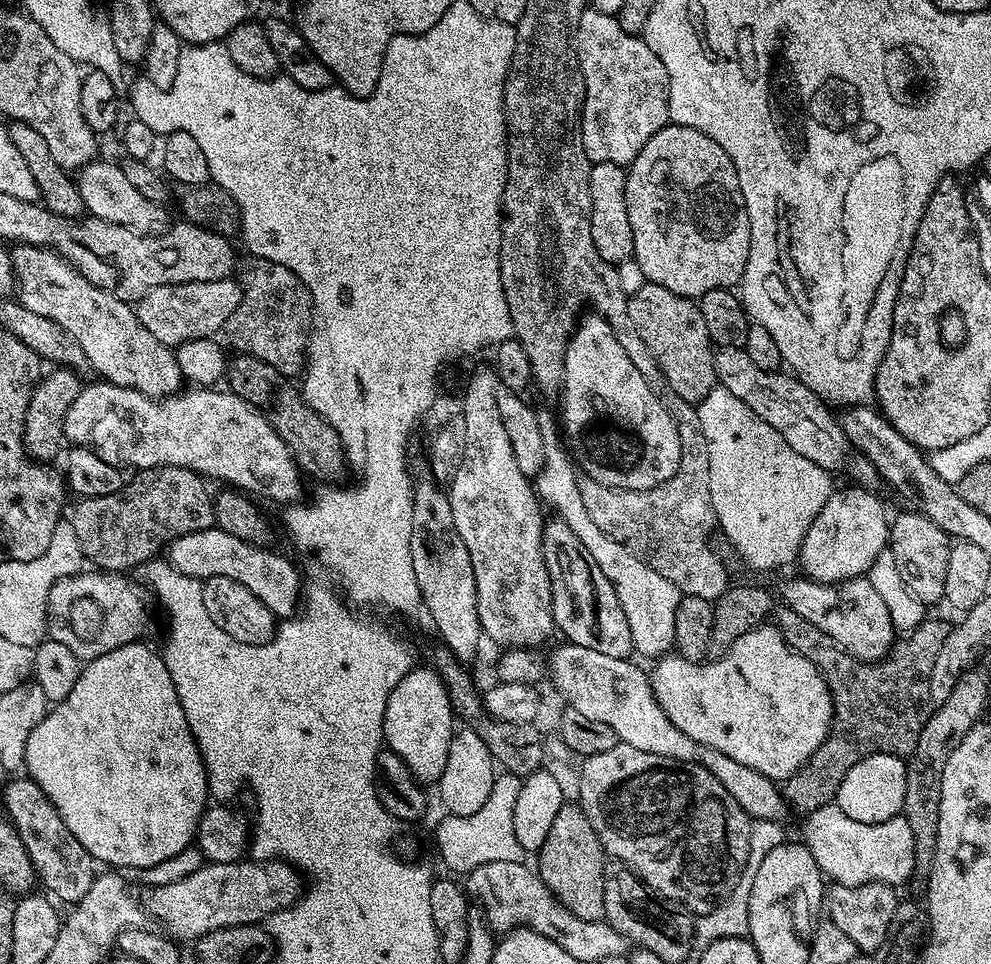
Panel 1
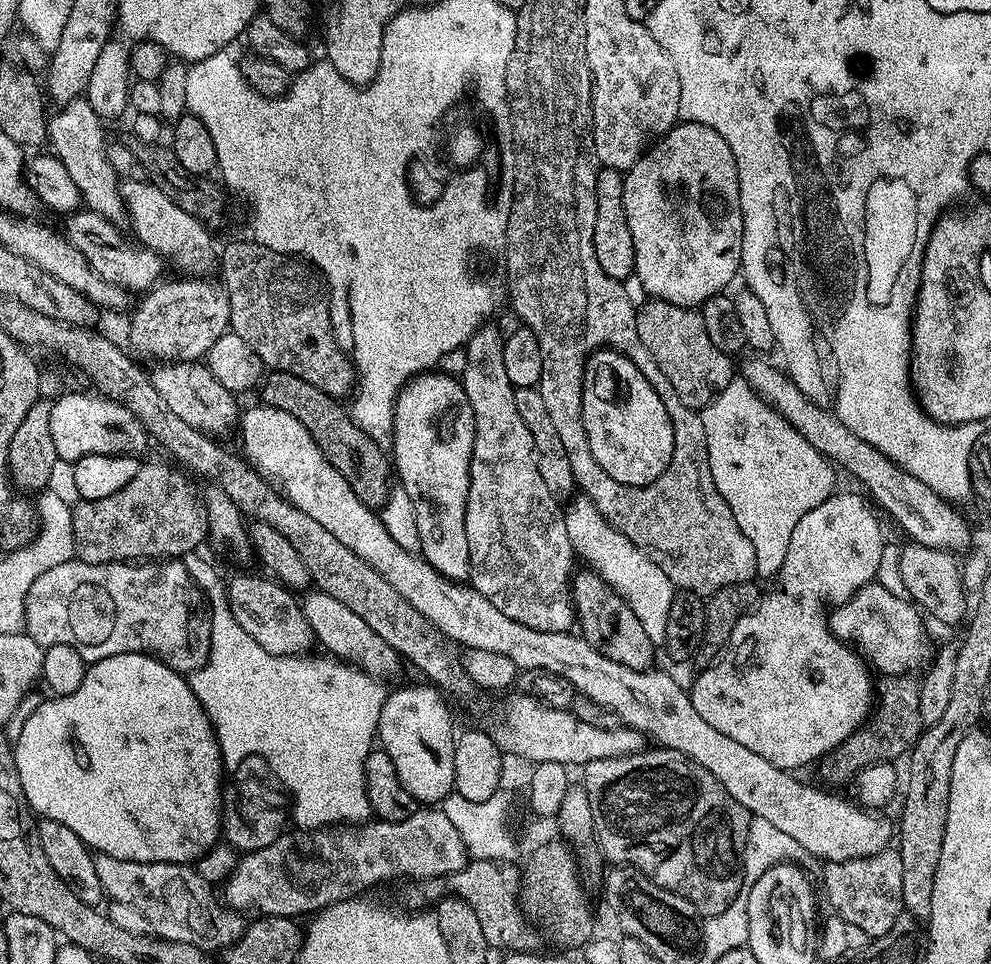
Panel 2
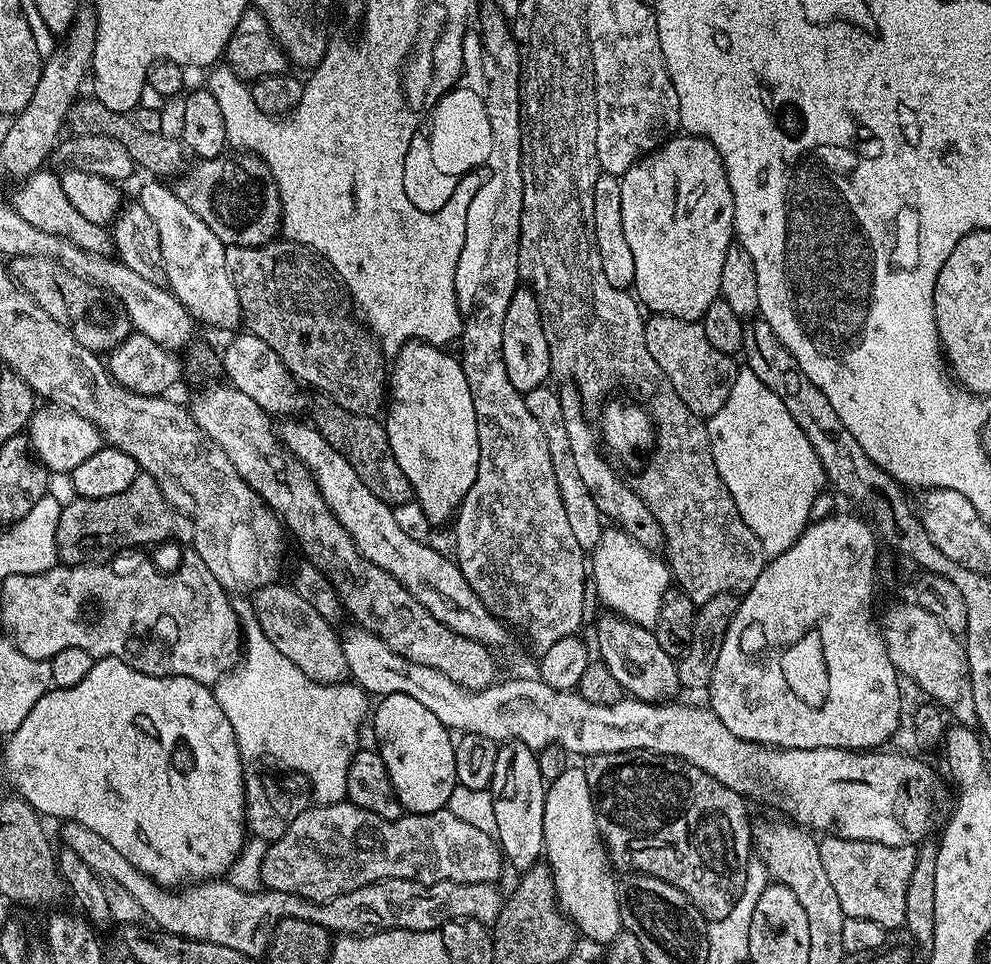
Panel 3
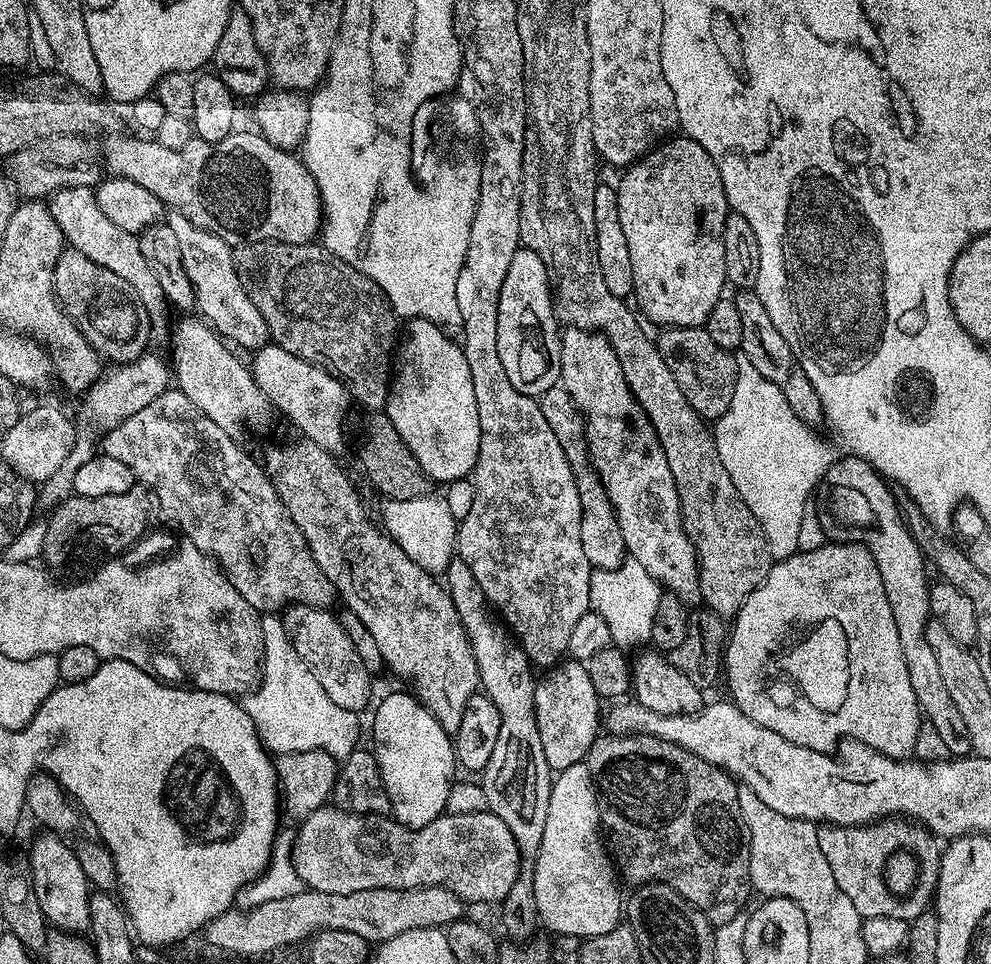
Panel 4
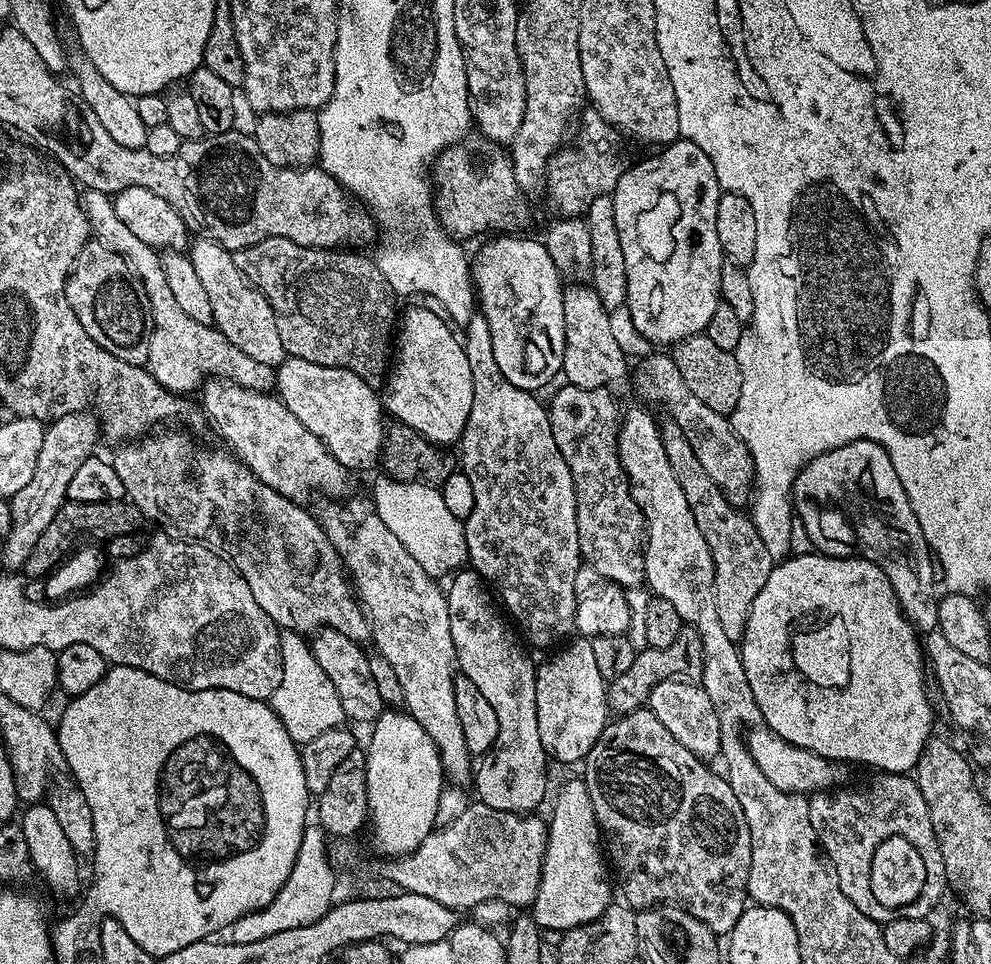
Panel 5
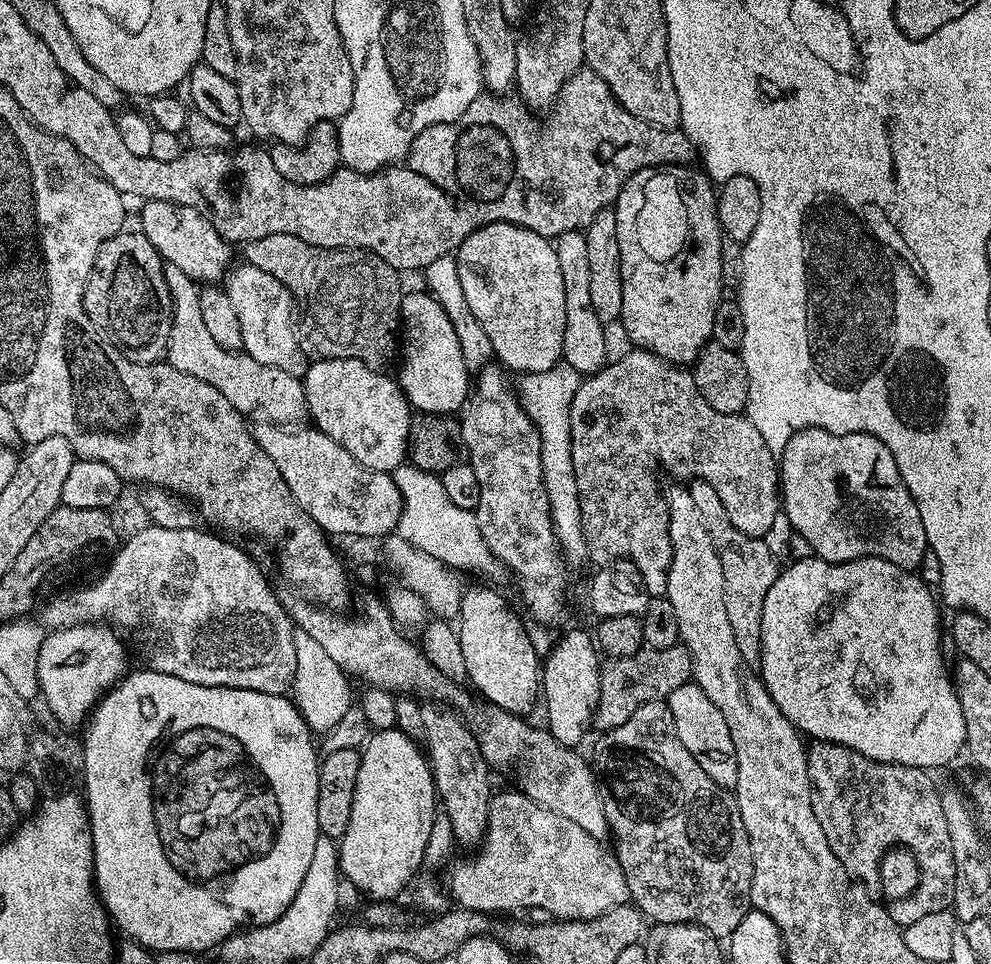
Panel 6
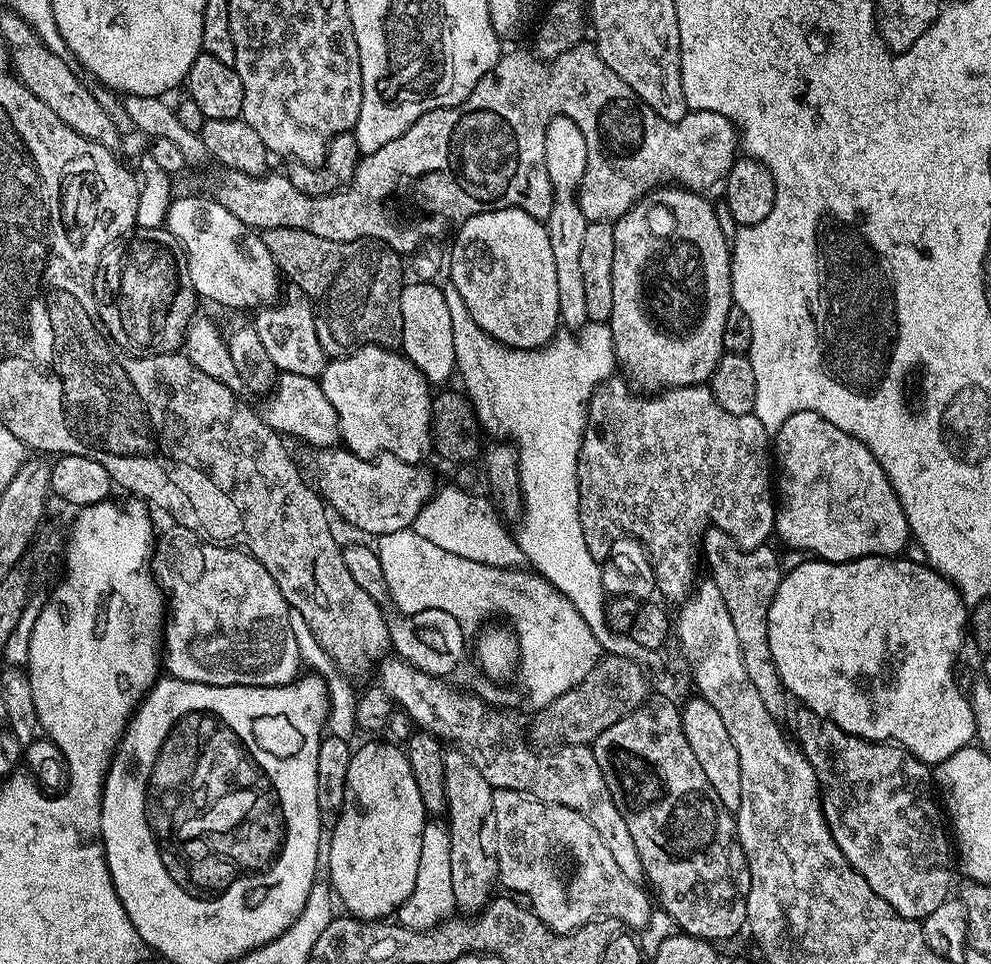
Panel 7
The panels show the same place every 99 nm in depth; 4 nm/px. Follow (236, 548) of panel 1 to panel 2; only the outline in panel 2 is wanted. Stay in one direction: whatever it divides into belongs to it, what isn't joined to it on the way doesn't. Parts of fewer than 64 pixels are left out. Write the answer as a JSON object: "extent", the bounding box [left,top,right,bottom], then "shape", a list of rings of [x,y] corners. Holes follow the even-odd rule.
{"extent":[302,590,402,678],"shape":[[[319,590],[309,591],[308,594],[309,596],[302,600],[304,617],[306,622],[310,622],[315,643],[321,644],[324,647],[321,649],[325,653],[342,660],[355,662],[373,678],[399,674],[402,657],[382,638],[378,638],[378,634],[374,630],[370,630],[370,626],[366,626],[366,622],[362,622],[362,618],[358,618],[358,614],[354,614],[354,610],[350,610],[350,606],[342,606],[342,602],[338,602],[338,598],[330,598],[330,594]]]}

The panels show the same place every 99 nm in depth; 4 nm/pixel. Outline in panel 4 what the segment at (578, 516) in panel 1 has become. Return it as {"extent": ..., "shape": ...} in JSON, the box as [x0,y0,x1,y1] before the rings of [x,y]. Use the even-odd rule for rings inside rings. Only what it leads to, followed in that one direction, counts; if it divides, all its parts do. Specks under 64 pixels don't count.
{"extent":[590,558,661,650],"shape":[[[628,558],[616,568],[593,571],[590,578],[590,608],[610,626],[612,644],[615,647],[621,650],[636,647],[639,649],[652,639],[654,613],[658,607],[661,591],[660,581],[646,574],[646,570],[637,560]]]}

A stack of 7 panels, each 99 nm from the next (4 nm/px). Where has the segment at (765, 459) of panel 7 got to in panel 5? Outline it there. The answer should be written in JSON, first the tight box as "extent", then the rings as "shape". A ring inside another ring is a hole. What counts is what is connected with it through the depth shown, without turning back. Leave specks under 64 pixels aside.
{"extent":[547,350,756,590],"shape":[[[656,350],[643,357],[639,361],[640,369],[637,372],[635,369],[634,380],[636,376],[636,384],[640,387],[641,394],[649,400],[649,405],[664,404],[667,415],[676,421],[678,427],[684,431],[686,439],[694,446],[706,474],[710,474],[710,478],[718,482],[722,494],[726,494],[734,507],[743,509],[751,501],[756,474],[748,448],[732,429],[731,419],[725,413],[710,410],[706,402],[694,398],[694,394],[690,394],[690,386],[682,382],[682,374],[678,374],[678,366],[672,361],[671,355],[664,353],[663,356],[660,352],[663,351]],[[561,383],[561,388],[552,396],[552,404],[547,405],[548,417],[550,418],[550,426],[554,430],[554,442],[558,442],[558,450],[562,454],[562,458],[566,458],[566,466],[570,466],[570,474],[574,478],[574,486],[576,487],[576,517],[578,518],[578,546],[580,547],[580,555],[583,563],[588,564],[597,572],[598,575],[604,576],[605,581],[620,585],[625,590],[637,589],[645,583],[644,578],[644,515],[640,512],[639,506],[634,502],[632,491],[628,485],[626,474],[620,465],[620,455],[618,454],[618,446],[616,445],[616,435],[620,433],[620,421],[622,419],[622,408],[616,405],[613,394],[606,388],[583,388],[582,386],[574,386],[573,384]]]}

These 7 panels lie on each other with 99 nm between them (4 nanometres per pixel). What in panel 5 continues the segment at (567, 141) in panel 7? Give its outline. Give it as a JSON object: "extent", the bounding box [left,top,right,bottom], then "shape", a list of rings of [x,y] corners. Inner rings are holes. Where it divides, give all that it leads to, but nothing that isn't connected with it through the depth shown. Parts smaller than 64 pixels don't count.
{"extent":[562,283,629,389],"shape":[[[587,283],[571,284],[564,289],[564,367],[562,376],[567,383],[583,388],[611,389],[629,379],[629,361],[610,330],[610,312],[602,306],[602,298]]]}

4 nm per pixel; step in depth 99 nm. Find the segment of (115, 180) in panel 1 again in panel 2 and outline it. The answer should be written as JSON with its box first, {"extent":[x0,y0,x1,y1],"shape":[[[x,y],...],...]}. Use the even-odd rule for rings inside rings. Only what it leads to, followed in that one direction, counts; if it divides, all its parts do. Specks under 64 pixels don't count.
{"extent":[120,180,214,278],"shape":[[[124,180],[120,185],[120,197],[124,200],[127,219],[132,219],[135,239],[151,252],[159,254],[169,265],[177,268],[177,273],[191,274],[196,278],[204,278],[214,268],[214,252],[212,256],[213,233],[194,214],[186,214],[182,206],[170,202],[162,190],[158,190],[155,182],[143,180]]]}

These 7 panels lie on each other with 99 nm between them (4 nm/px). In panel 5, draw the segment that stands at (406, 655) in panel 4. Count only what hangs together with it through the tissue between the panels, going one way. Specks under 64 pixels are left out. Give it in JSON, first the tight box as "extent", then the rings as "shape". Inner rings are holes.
{"extent":[314,498,474,782],"shape":[[[328,498],[323,502],[324,505],[320,509],[315,509],[314,515],[316,521],[322,526],[322,530],[326,534],[326,538],[330,538],[330,542],[334,546],[334,550],[340,556],[340,560],[350,577],[350,583],[356,593],[357,600],[364,610],[365,616],[368,618],[368,625],[372,628],[370,637],[371,643],[376,643],[375,651],[382,658],[386,658],[386,662],[390,662],[390,667],[394,669],[394,674],[398,678],[399,685],[402,686],[402,696],[404,698],[404,708],[418,722],[418,726],[422,726],[422,730],[426,730],[426,734],[430,734],[430,738],[434,741],[434,746],[438,746],[438,754],[440,761],[444,767],[445,777],[452,782],[462,782],[458,780],[471,781],[474,776],[474,757],[466,746],[466,738],[462,735],[462,726],[458,723],[458,706],[454,698],[454,682],[458,675],[458,665],[456,662],[456,651],[454,650],[454,638],[450,638],[450,610],[448,609],[448,597],[443,587],[439,588],[437,581],[426,574],[426,570],[422,570],[422,566],[418,566],[418,562],[414,562],[414,558],[410,555],[410,550],[406,550],[406,546],[402,546],[402,542],[398,542],[398,537],[390,534],[390,529],[386,527],[386,522],[382,522],[382,518],[378,518],[376,509],[371,503],[360,500],[345,499],[341,502],[336,498]]]}

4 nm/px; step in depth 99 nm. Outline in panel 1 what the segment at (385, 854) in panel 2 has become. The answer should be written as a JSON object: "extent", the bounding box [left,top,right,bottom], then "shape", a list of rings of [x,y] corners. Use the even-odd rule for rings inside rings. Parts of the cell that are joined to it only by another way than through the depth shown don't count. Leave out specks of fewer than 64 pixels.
{"extent":[149,858,302,941],"shape":[[[241,858],[233,864],[205,863],[194,874],[149,891],[150,908],[172,940],[195,941],[214,930],[244,924],[259,925],[284,908],[291,908],[302,895],[302,876],[282,860]]]}

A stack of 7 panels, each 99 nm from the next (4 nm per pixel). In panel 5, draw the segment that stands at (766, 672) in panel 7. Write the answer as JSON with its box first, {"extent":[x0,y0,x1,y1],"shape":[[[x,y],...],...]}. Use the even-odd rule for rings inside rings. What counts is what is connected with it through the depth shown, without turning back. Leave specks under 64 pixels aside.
{"extent":[660,418,774,642],"shape":[[[671,418],[665,421],[660,433],[670,458],[670,466],[674,466],[674,478],[678,478],[678,486],[682,486],[686,502],[690,502],[690,514],[694,514],[694,522],[698,522],[698,530],[702,530],[714,558],[714,603],[718,605],[722,630],[726,630],[730,639],[739,642],[746,630],[746,618],[750,618],[750,606],[754,598],[758,598],[758,590],[766,586],[766,578],[770,578],[774,561],[766,551],[762,538],[758,538],[758,530],[751,515],[734,507],[726,494],[722,494],[718,482],[706,474],[694,446],[686,439],[676,421]]]}

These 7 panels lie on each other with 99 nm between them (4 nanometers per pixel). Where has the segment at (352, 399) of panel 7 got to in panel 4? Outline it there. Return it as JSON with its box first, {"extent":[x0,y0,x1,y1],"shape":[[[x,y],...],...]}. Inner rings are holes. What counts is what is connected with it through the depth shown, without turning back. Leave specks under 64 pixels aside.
{"extent":[250,342,350,454],"shape":[[[271,342],[251,353],[250,367],[258,390],[266,394],[273,409],[297,428],[303,439],[322,446],[322,450],[340,454],[344,448],[344,419],[348,416],[350,397],[344,383],[317,364],[306,362]]]}

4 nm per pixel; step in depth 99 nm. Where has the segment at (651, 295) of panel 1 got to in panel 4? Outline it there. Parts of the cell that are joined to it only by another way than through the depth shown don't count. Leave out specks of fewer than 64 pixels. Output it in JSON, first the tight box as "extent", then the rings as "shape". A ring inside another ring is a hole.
{"extent":[658,326,736,422],"shape":[[[703,326],[699,328],[664,328],[658,336],[658,347],[662,354],[662,362],[670,366],[670,374],[674,374],[674,382],[678,382],[682,394],[686,394],[686,402],[705,421],[715,422],[726,410],[730,410],[730,398],[734,398],[736,385],[736,356],[722,350],[710,338]]]}

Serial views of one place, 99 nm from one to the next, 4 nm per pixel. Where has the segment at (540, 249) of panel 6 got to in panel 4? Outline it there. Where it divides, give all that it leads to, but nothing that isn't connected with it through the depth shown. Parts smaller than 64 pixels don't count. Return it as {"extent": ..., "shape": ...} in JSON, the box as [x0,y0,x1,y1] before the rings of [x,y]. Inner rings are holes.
{"extent":[498,247,562,398],"shape":[[[520,247],[514,254],[514,262],[510,262],[510,270],[506,270],[506,282],[502,282],[502,294],[498,298],[498,358],[502,358],[502,366],[506,369],[514,390],[537,398],[560,384],[562,328],[556,319],[556,311],[552,308],[552,289],[542,258],[538,258],[534,250]]]}

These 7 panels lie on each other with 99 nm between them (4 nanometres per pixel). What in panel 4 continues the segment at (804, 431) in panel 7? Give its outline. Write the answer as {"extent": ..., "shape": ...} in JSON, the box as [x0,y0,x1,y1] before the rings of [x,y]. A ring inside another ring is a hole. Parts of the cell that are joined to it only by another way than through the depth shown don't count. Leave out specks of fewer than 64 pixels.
{"extent":[818,455,971,758],"shape":[[[845,455],[845,460],[837,459],[828,465],[828,472],[818,485],[818,500],[820,496],[820,528],[825,532],[829,541],[837,544],[860,544],[870,550],[874,566],[878,566],[878,574],[882,578],[882,586],[886,586],[886,602],[890,602],[890,614],[894,614],[894,626],[898,626],[898,646],[902,646],[902,659],[908,663],[910,670],[910,687],[914,689],[914,698],[918,702],[923,719],[945,742],[949,757],[959,758],[971,753],[969,735],[966,725],[958,714],[958,706],[954,706],[950,694],[946,691],[946,684],[938,671],[938,658],[932,656],[928,639],[924,631],[930,623],[930,596],[928,589],[929,569],[926,567],[926,557],[920,551],[916,539],[910,534],[908,524],[904,521],[904,514],[900,510],[897,497],[892,497],[893,489],[889,481],[858,456]]]}

